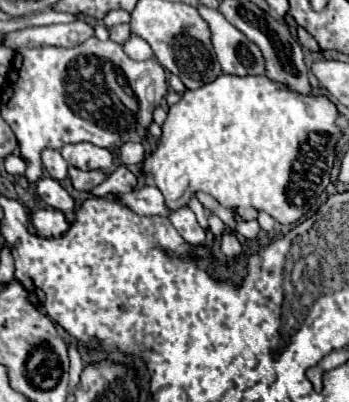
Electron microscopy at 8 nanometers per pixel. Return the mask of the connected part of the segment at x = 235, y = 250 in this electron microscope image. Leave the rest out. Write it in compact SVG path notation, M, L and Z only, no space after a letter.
M225 232L223 234L223 240L221 240L221 250L225 252L225 254L231 254L233 258L237 258L237 256L241 256L241 244L239 244L239 240L237 240L237 236L233 234L233 232Z

